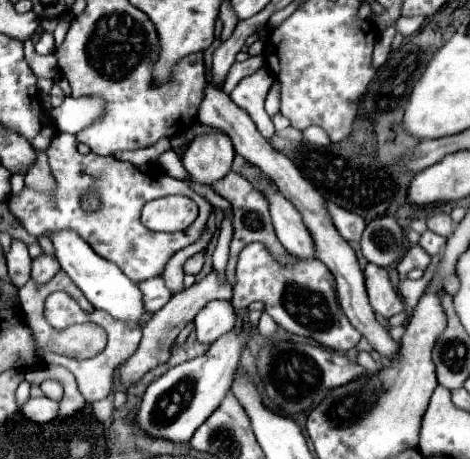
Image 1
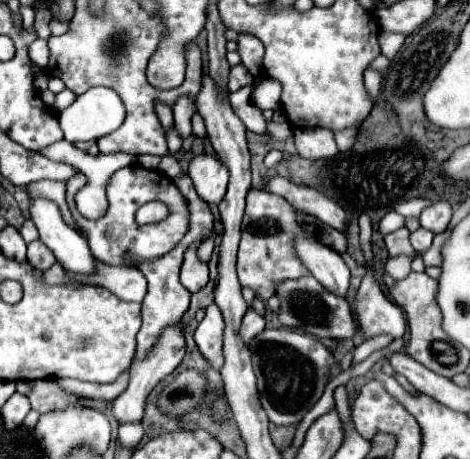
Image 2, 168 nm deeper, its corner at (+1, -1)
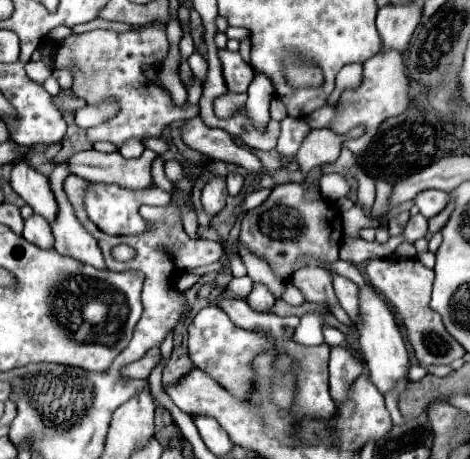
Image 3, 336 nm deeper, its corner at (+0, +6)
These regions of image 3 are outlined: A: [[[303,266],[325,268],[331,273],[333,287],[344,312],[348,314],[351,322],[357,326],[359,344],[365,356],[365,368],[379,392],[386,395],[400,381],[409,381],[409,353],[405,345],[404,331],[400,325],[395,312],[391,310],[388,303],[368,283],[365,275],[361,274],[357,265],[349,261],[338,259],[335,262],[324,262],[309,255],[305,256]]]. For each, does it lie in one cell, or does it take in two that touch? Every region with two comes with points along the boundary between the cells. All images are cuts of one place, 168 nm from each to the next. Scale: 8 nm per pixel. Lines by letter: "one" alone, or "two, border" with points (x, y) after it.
A: two, border (331, 273), (338, 273), (348, 277), (358, 286), (359, 311), (356, 325)

